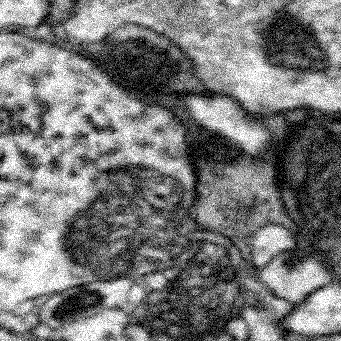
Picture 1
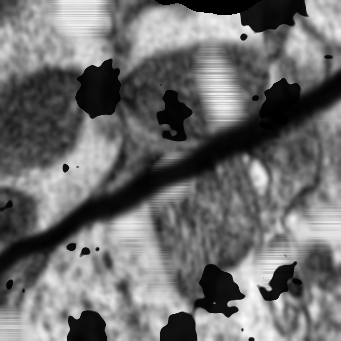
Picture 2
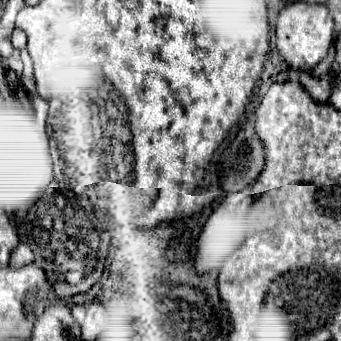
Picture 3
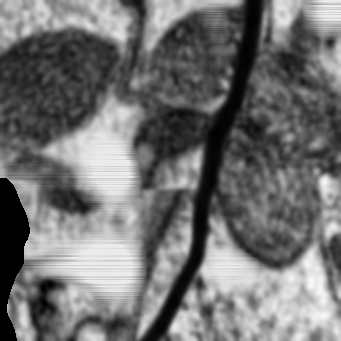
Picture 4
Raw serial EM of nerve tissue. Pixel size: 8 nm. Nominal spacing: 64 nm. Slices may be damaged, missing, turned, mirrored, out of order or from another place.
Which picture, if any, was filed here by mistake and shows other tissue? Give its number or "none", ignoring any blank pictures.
none

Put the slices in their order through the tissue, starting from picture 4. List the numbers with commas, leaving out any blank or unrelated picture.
4, 2, 3, 1

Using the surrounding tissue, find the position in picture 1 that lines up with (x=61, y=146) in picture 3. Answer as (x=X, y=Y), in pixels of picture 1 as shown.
(x=128, y=268)

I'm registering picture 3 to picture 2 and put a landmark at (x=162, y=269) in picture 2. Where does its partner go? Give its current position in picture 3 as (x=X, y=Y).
(x=130, y=107)

